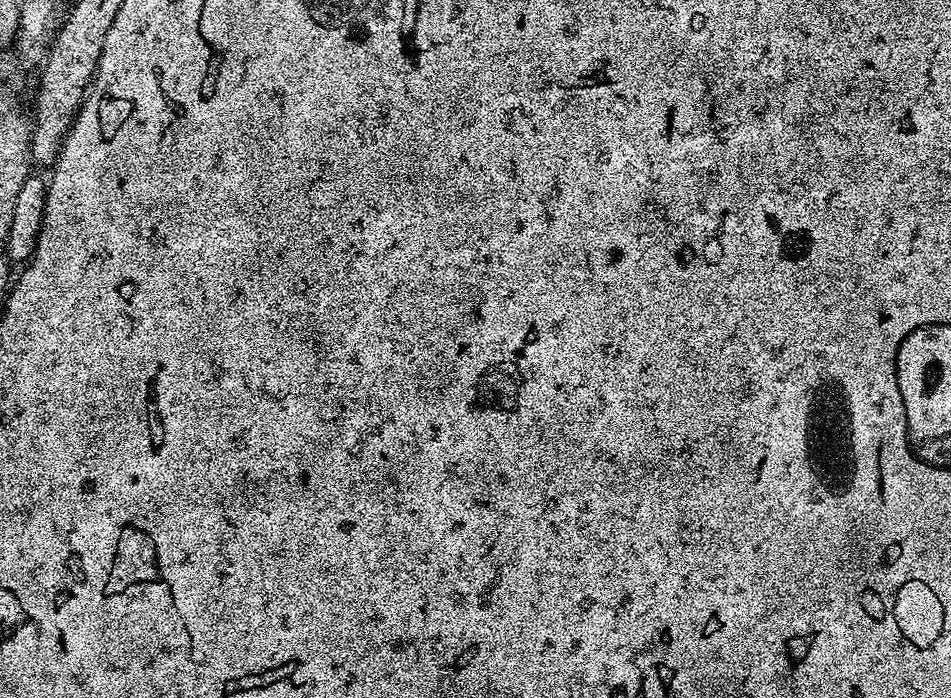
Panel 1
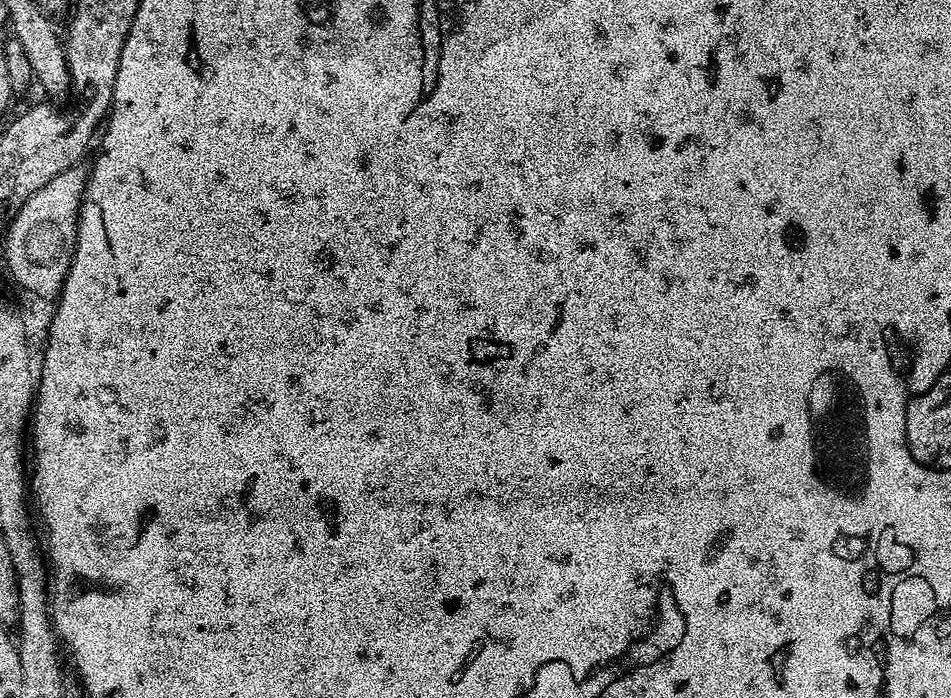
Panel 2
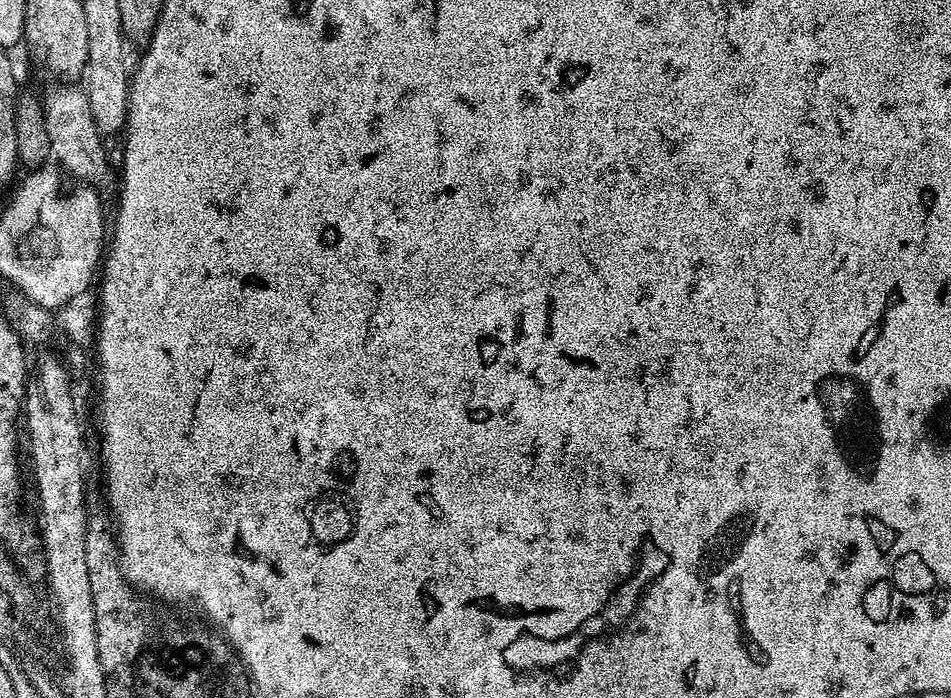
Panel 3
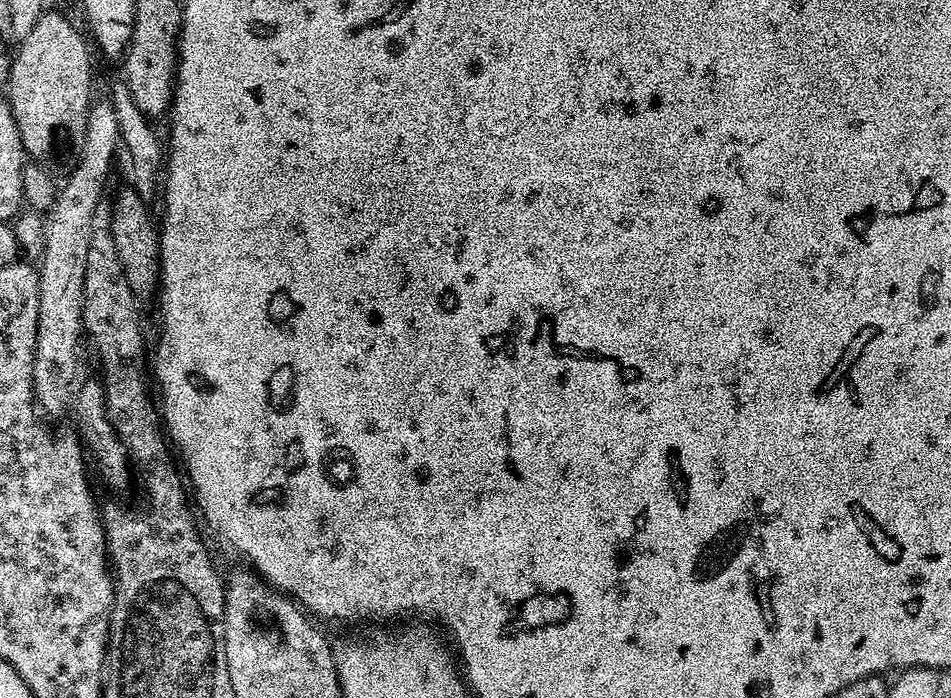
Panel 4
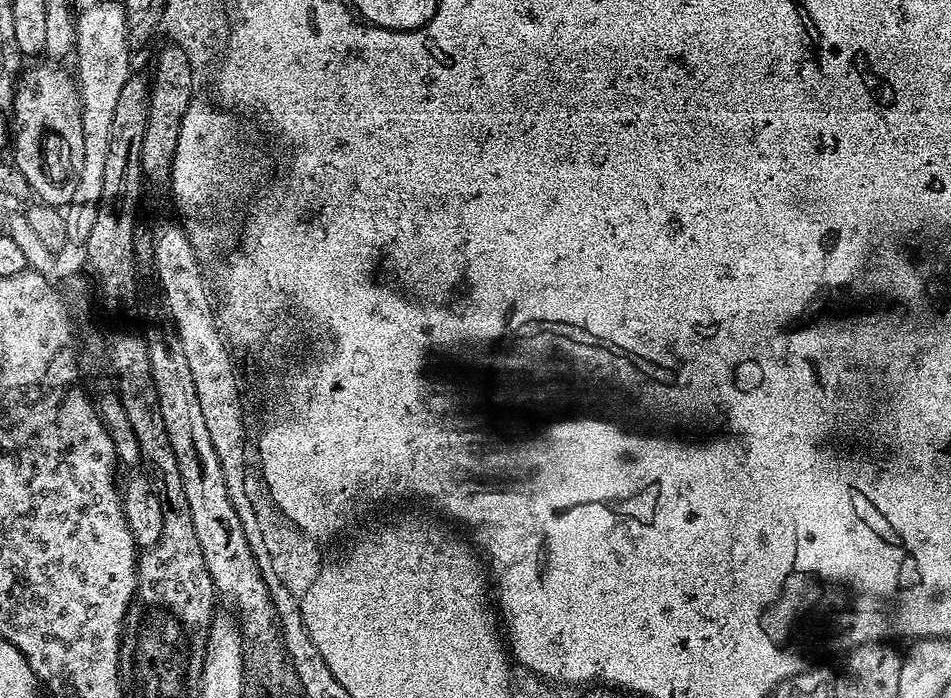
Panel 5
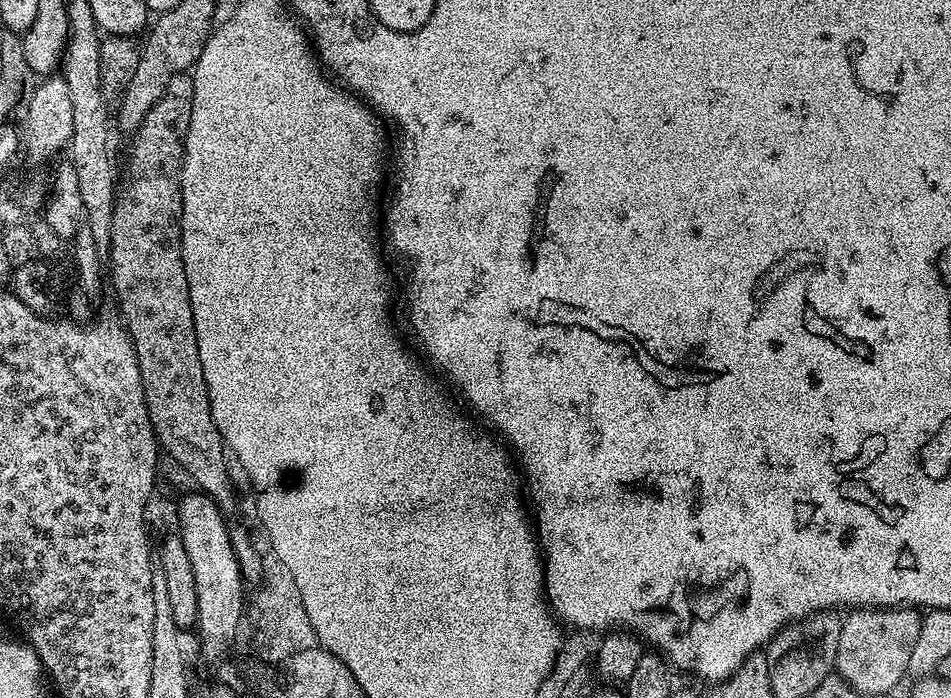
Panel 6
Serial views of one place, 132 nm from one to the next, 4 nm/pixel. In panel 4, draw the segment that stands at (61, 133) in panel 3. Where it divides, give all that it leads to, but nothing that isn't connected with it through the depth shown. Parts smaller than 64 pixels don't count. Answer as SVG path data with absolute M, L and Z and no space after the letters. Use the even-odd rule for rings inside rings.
M123 187L110 206L111 237L118 249L118 262L126 274L133 297L143 302L157 295L160 286L160 241L154 220L148 212L145 199L133 187Z

